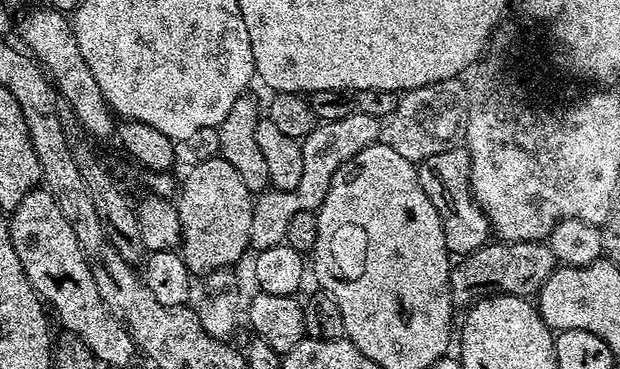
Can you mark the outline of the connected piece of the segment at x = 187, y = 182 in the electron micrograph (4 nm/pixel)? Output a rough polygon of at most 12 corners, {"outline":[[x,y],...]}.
{"outline":[[223,156],[174,203],[193,277],[249,251],[254,193]]}

